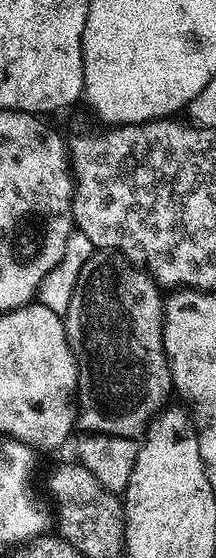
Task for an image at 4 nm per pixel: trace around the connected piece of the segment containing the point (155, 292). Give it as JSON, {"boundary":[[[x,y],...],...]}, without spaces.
{"boundary":[[[113,250],[95,251],[88,262],[84,262],[80,278],[76,278],[76,290],[72,290],[72,303],[64,317],[66,337],[78,360],[76,404],[81,411],[76,416],[76,432],[82,437],[78,440],[77,459],[110,492],[125,493],[146,425],[167,403],[166,395],[172,392],[170,360],[164,350],[165,318],[163,289],[149,272],[137,268]]]}

